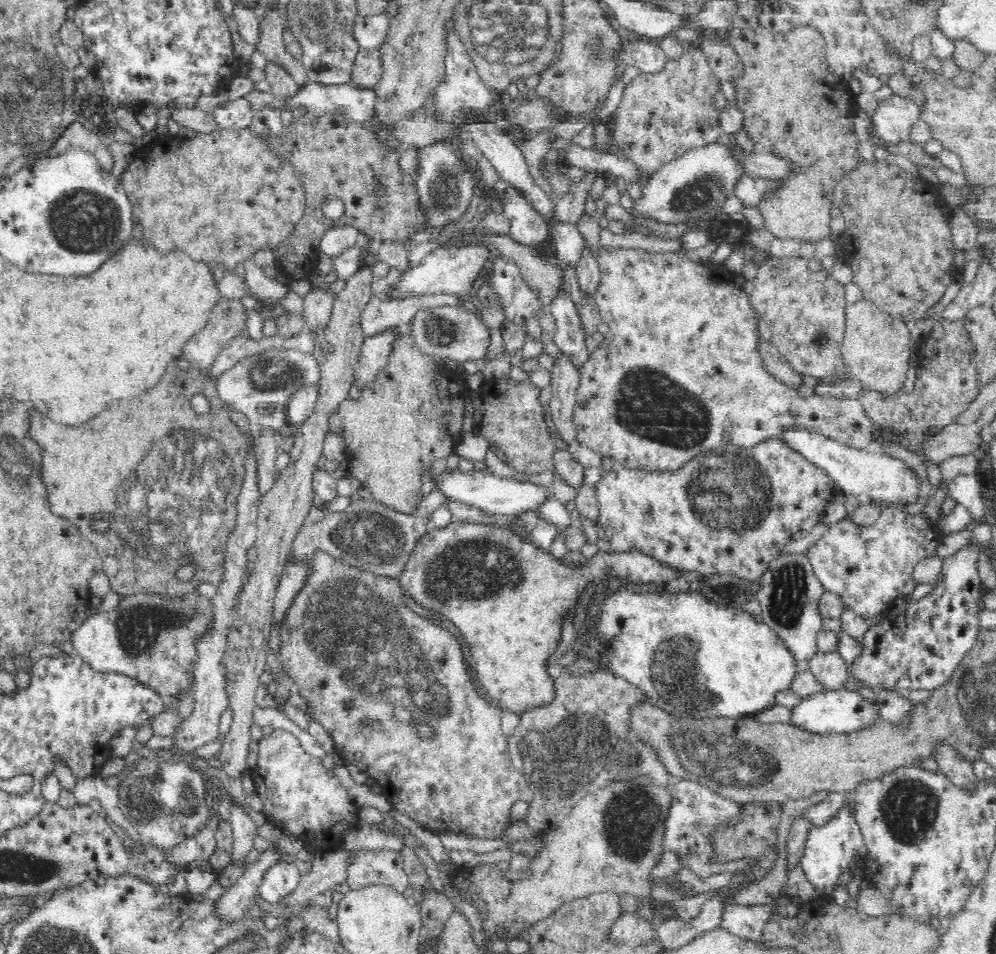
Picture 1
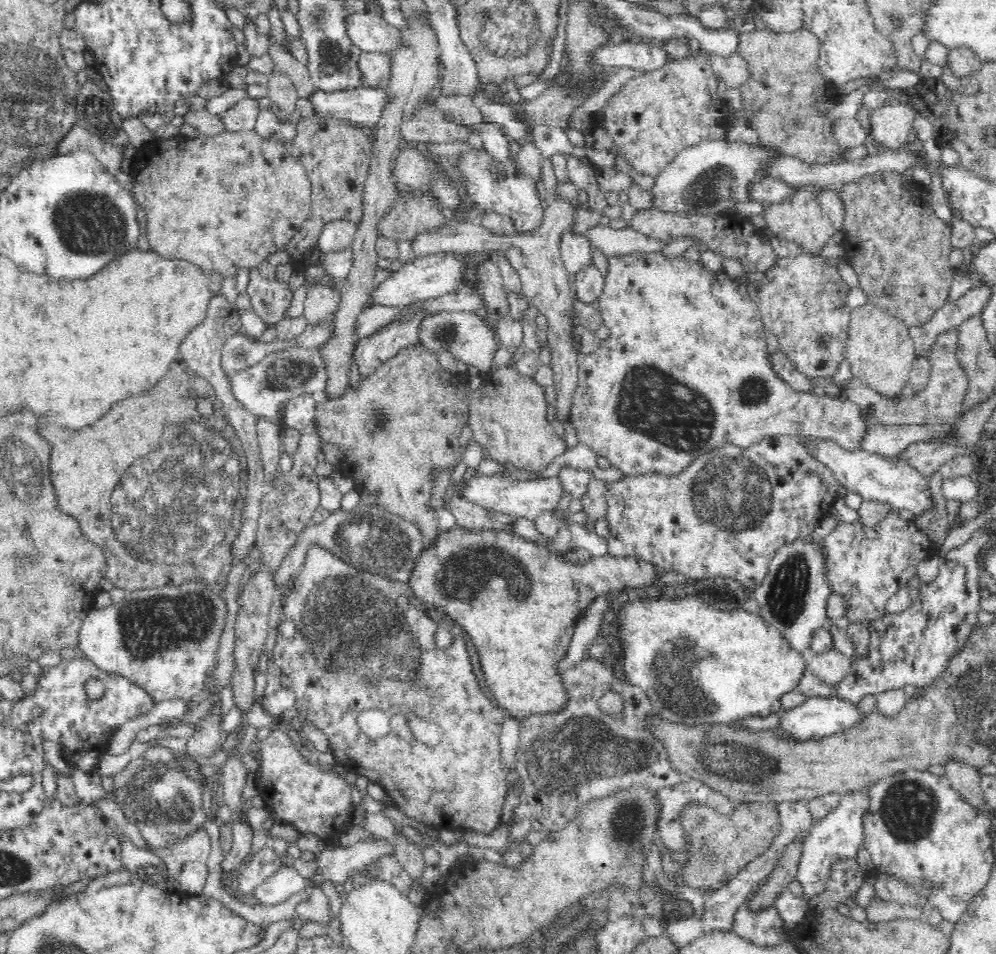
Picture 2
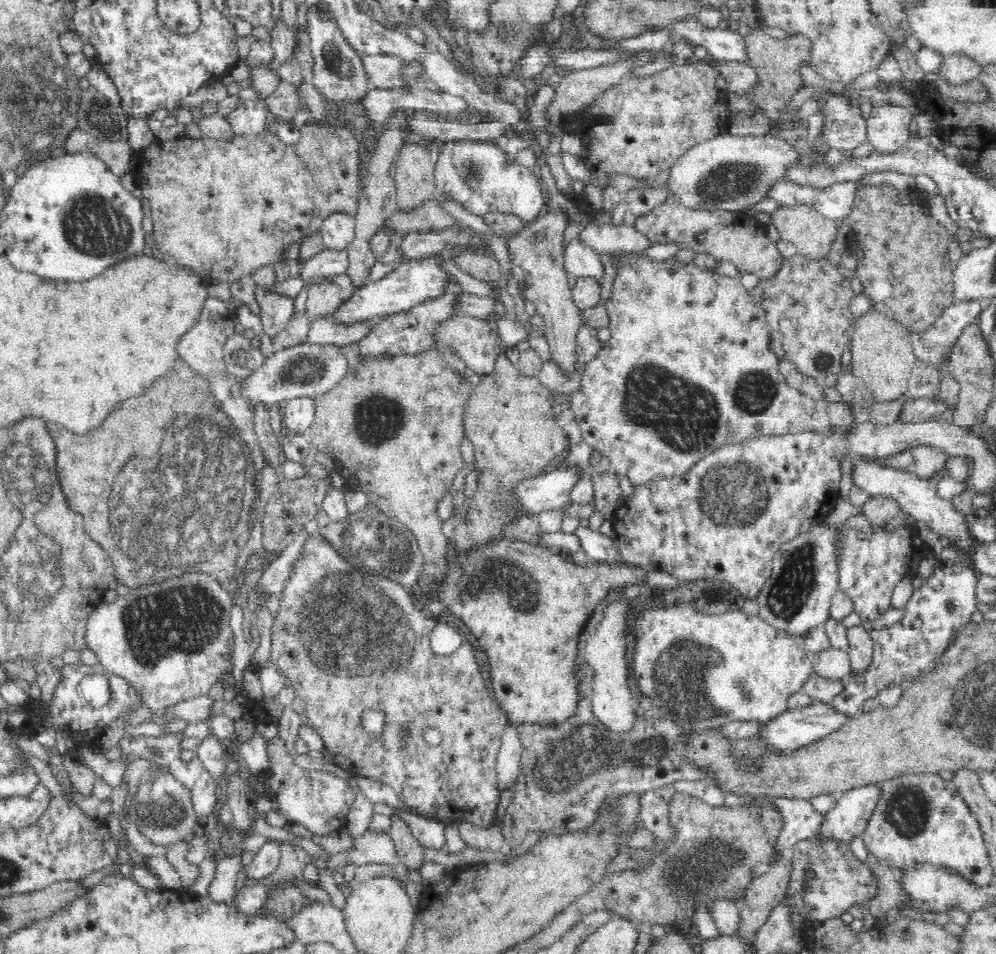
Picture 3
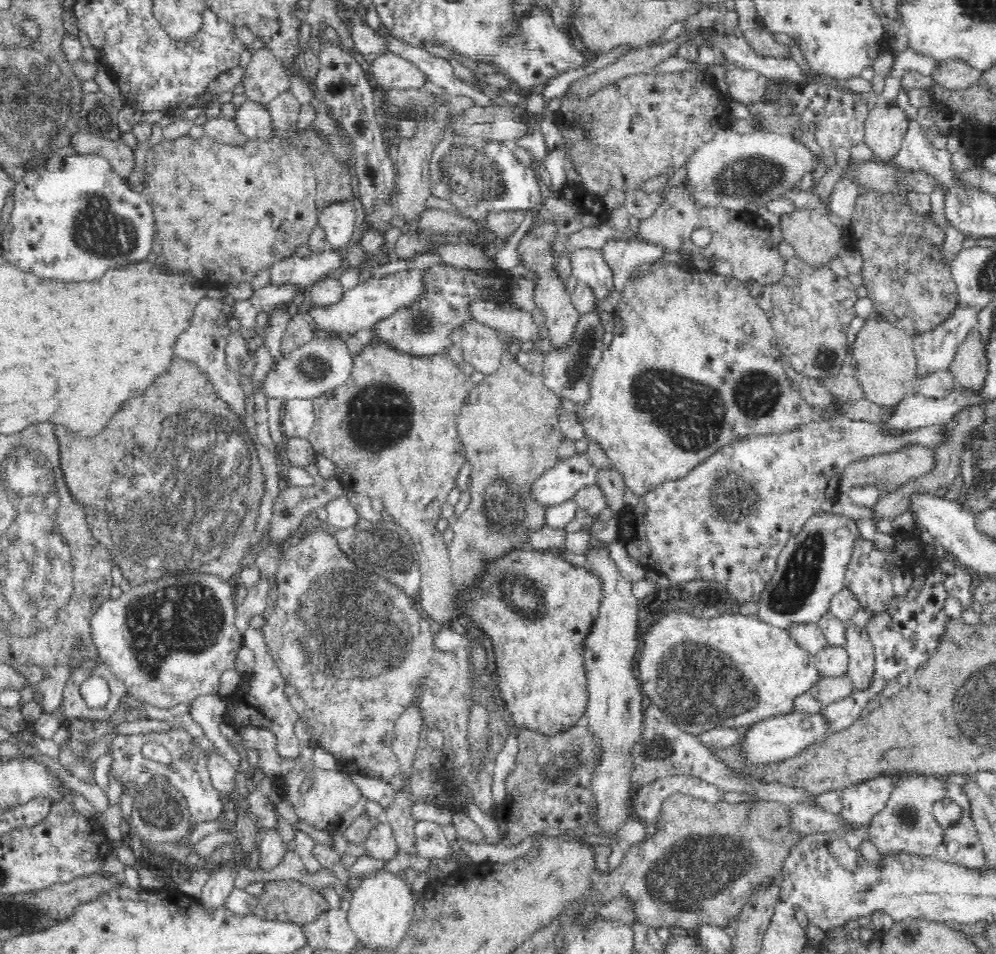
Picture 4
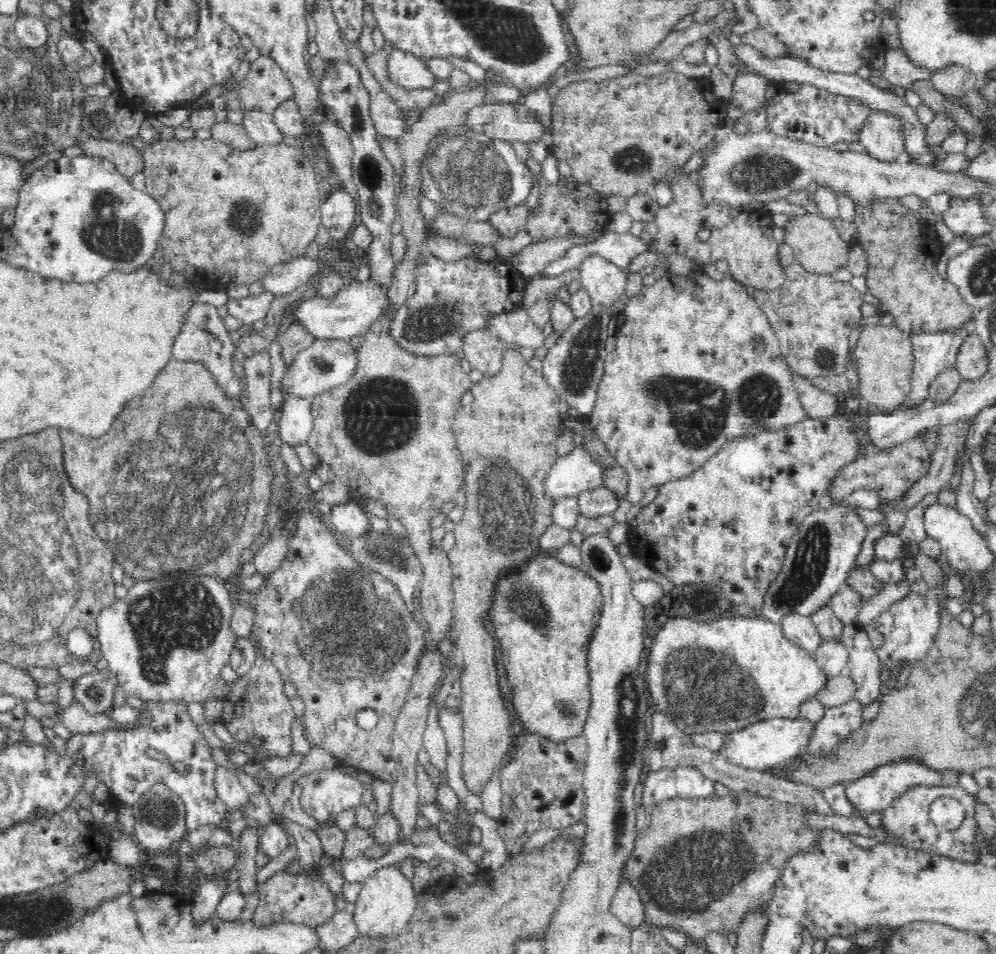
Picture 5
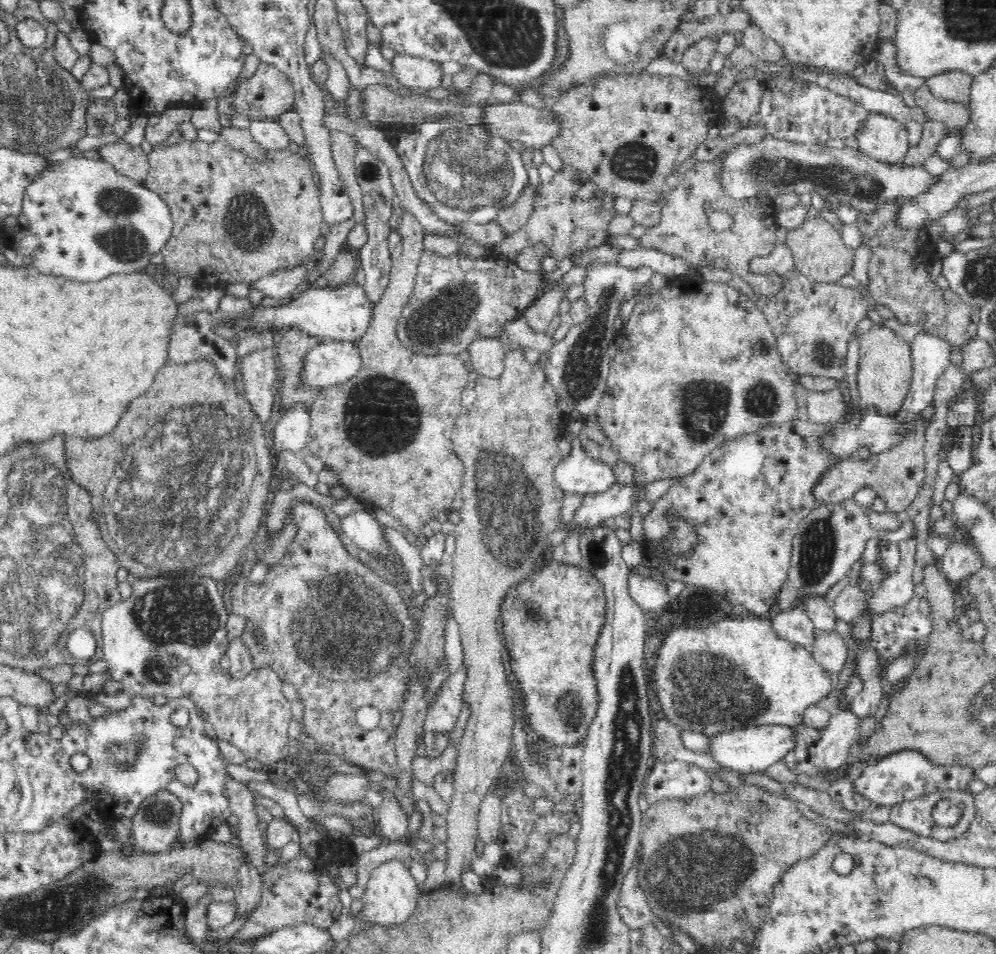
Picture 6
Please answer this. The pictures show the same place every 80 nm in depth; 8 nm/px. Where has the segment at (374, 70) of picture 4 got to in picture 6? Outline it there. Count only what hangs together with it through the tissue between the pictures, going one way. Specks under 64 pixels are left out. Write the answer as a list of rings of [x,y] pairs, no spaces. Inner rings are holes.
[[[396,53],[390,60],[396,82],[408,88],[432,88],[444,76],[440,63]]]

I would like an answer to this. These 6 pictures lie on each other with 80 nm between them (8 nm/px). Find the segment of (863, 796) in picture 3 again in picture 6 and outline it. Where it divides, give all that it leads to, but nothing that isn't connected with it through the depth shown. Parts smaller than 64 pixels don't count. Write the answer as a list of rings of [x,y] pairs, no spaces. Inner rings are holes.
[[[912,750],[896,752],[886,758],[868,765],[856,780],[852,780],[852,788],[856,794],[870,800],[872,808],[876,806],[892,807],[898,802],[918,798],[922,794],[930,794],[936,790],[967,790],[970,782],[976,778],[972,768],[964,766],[934,766],[924,755]]]

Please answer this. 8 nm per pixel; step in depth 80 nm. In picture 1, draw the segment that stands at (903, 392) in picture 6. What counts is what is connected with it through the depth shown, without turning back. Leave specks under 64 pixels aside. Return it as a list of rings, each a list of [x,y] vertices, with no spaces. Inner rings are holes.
[[[864,298],[844,306],[844,336],[841,357],[850,375],[868,391],[892,394],[901,391],[907,378],[910,357],[914,351],[907,324],[897,316],[880,311],[870,300]]]

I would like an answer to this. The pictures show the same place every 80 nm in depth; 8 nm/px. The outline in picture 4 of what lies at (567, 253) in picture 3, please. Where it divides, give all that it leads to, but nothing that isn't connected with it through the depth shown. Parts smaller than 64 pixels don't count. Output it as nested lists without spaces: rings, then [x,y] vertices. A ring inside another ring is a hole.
[[[576,248],[568,256],[572,274],[578,281],[582,281],[594,289],[596,304],[600,304],[614,288],[613,274],[604,260],[602,251],[595,248]]]

